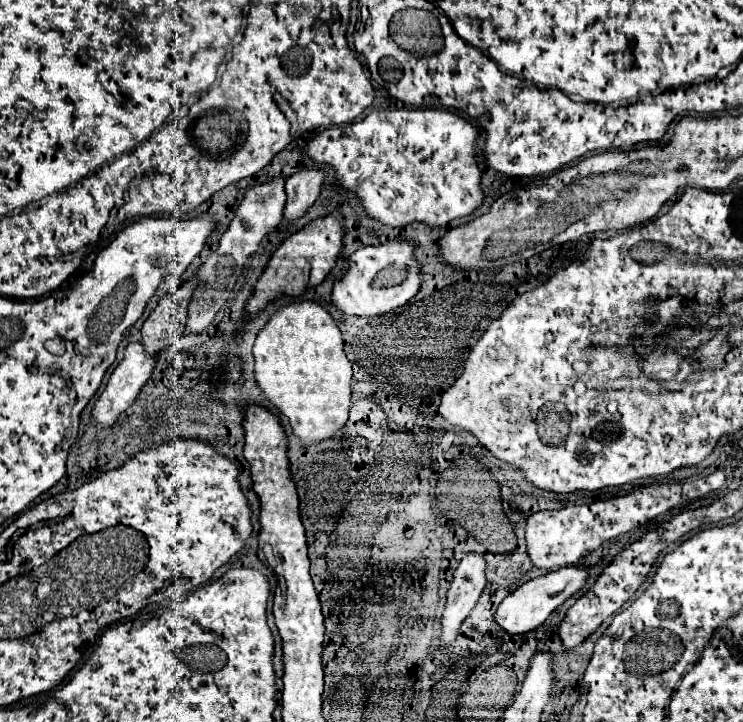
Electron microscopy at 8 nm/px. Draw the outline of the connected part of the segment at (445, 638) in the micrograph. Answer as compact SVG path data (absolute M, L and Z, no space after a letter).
M466 554L460 566L454 572L454 580L446 594L446 608L442 612L442 642L440 646L448 646L456 640L458 630L470 610L476 606L484 586L486 560L482 554Z

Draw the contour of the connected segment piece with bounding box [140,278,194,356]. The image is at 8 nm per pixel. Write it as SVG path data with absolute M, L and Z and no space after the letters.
M194 278L184 282L176 292L164 296L152 314L142 324L142 344L144 352L158 356L166 346L170 346L176 338L182 336L188 300L194 290Z

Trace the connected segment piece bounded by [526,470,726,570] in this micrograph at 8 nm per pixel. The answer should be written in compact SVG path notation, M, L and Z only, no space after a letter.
M716 470L708 478L700 478L694 482L650 484L650 486L640 486L634 492L621 495L620 498L597 499L592 504L536 512L526 520L526 546L528 546L526 552L536 568L552 570L552 568L578 564L578 560L594 552L602 542L616 538L618 534L630 532L638 526L644 526L648 520L656 518L662 512L672 510L682 502L690 502L708 492L714 492L724 482L726 482L726 474L722 470Z

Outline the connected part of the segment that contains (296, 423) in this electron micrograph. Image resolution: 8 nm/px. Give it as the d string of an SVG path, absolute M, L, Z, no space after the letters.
M294 302L282 306L272 314L270 322L262 328L254 344L254 378L258 388L264 392L266 400L274 404L280 414L284 414L292 426L294 436L300 440L302 448L314 446L322 440L334 438L334 434L346 426L350 410L350 384L352 384L352 364L344 354L342 334L332 320L332 316L316 302Z

